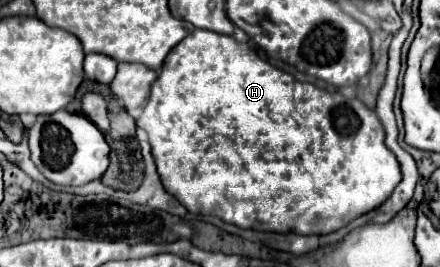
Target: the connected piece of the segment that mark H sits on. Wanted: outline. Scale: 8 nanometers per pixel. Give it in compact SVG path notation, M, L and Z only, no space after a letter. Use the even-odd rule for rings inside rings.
M196 29L192 35L182 39L166 57L158 79L152 85L150 101L144 109L144 115L136 121L138 127L142 127L148 133L152 155L158 167L158 175L162 179L164 189L174 195L190 213L196 215L212 215L220 217L226 223L234 223L242 229L256 229L256 231L276 231L276 233L298 233L298 235L324 235L332 233L344 225L348 225L352 219L376 209L384 199L388 199L394 191L394 187L400 183L400 163L396 161L396 155L384 145L384 127L376 115L376 111L368 109L360 99L352 97L346 99L340 91L328 93L312 83L300 83L292 81L290 73L284 73L276 67L272 67L268 61L260 59L254 49L248 47L248 43L238 43L232 35L220 35L214 31Z

